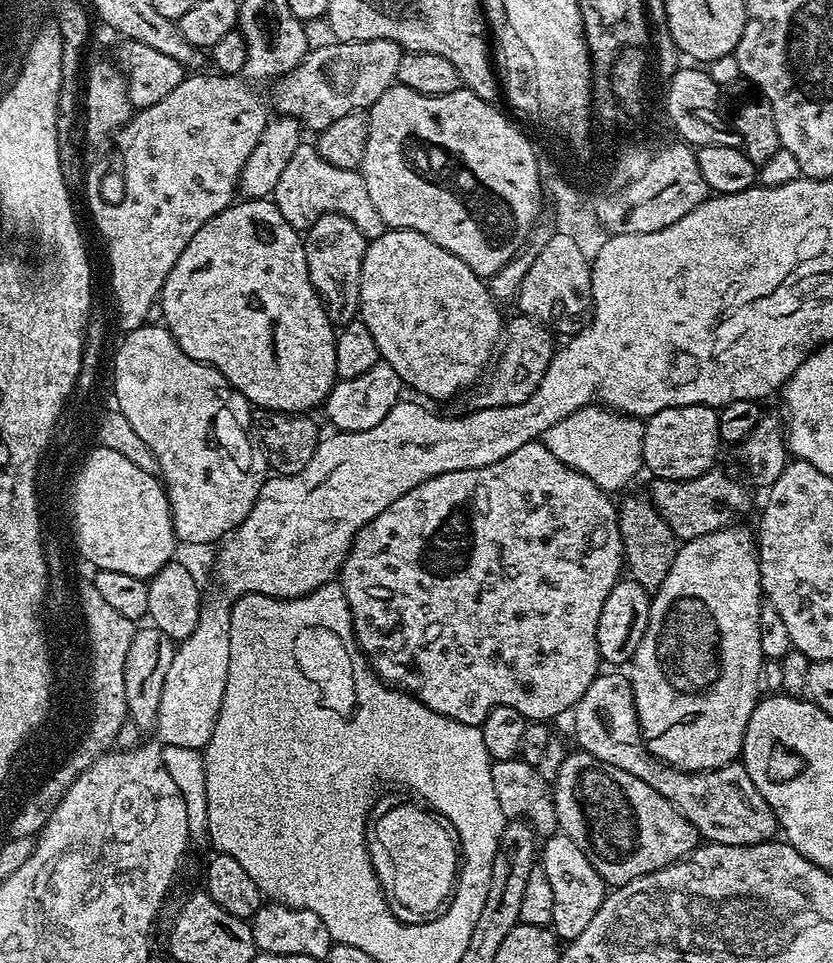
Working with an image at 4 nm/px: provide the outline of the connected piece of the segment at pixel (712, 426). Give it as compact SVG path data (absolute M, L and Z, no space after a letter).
M704 404L694 406L674 406L666 410L658 410L658 414L647 417L644 425L644 454L643 467L652 471L658 480L693 480L709 471L717 463L716 451L722 448L722 441L718 434L719 411L707 408Z

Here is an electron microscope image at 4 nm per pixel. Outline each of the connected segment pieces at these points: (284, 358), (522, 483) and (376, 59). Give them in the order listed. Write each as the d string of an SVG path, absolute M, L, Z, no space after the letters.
M244 198L239 202L232 203L214 218L210 218L210 222L206 222L206 226L202 226L202 230L198 230L198 234L194 234L194 238L190 238L190 242L186 246L186 250L182 250L178 262L174 262L174 270L170 270L160 291L158 312L164 315L163 327L170 330L170 334L178 342L178 346L182 346L182 350L186 354L190 354L190 358L218 369L228 379L230 386L238 389L246 397L249 405L256 408L269 408L271 412L308 414L313 411L311 408L318 407L319 409L325 403L332 388L337 384L337 329L326 314L324 301L320 299L320 295L316 293L310 282L310 274L306 266L306 250L301 233L294 226L290 226L290 222L286 222L286 218L282 218L278 206L271 199L250 200Z
M533 442L514 450L514 454L502 462L474 470L438 474L402 494L398 502L390 502L378 518L362 526L342 569L342 587L352 611L352 631L356 633L356 643L367 656L373 672L389 685L415 694L430 710L463 724L483 724L490 710L498 706L514 706L514 710L529 722L552 722L555 716L575 708L601 671L598 618L607 595L626 568L618 508L612 500L613 497L586 474L559 461L543 442Z
M349 40L347 42L331 42L321 48L313 47L304 61L294 70L275 81L271 103L276 103L275 111L281 116L293 116L305 129L313 128L316 134L323 132L326 126L338 122L338 118L353 115L357 110L372 107L387 88L396 83L398 64L402 62L405 49L389 40Z

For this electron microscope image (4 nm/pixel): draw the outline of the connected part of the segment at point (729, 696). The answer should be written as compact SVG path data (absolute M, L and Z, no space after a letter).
M729 526L706 534L702 538L685 540L679 545L679 552L674 558L674 564L666 575L662 586L651 597L649 606L649 622L645 633L642 634L642 642L638 642L638 650L630 661L630 681L633 690L633 700L636 703L637 720L643 736L643 744L657 760L671 764L673 768L679 768L682 772L703 774L733 763L743 753L744 735L746 726L750 722L750 714L754 710L758 697L761 695L760 664L765 663L760 645L760 605L762 603L762 589L760 587L760 557L758 544L746 529L741 526Z

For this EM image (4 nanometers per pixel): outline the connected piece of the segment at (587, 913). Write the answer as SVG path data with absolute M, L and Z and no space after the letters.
M553 834L543 841L538 860L550 878L554 893L554 918L550 925L552 931L564 942L578 938L578 934L590 926L594 914L598 914L598 906L602 906L606 895L604 879L590 858L586 858L586 854L582 854L582 850L578 850L578 846L574 846L574 842L570 842L570 838L563 834Z

